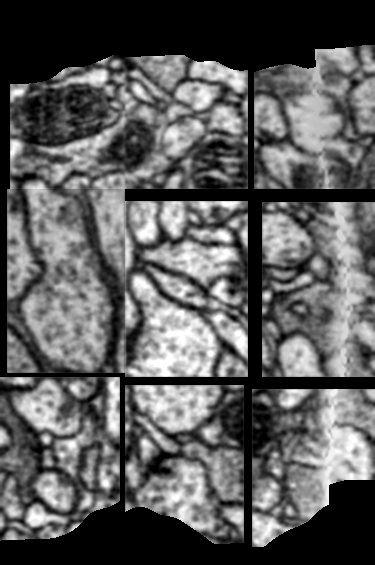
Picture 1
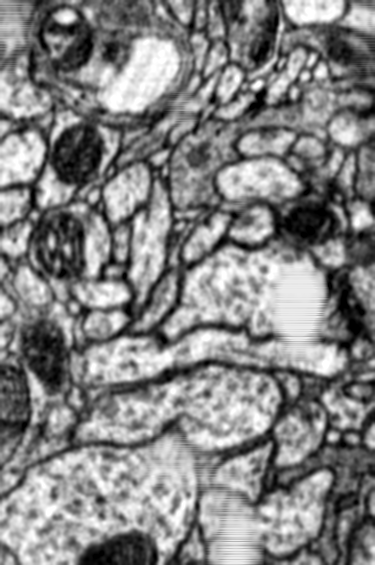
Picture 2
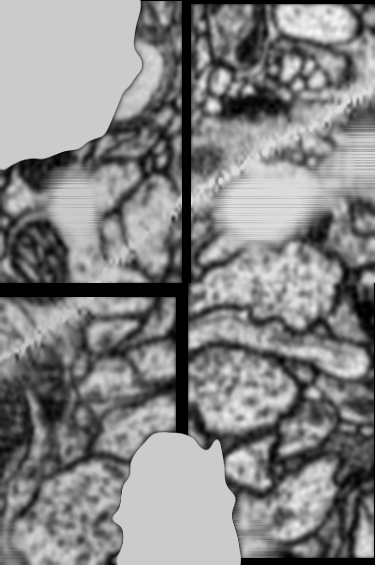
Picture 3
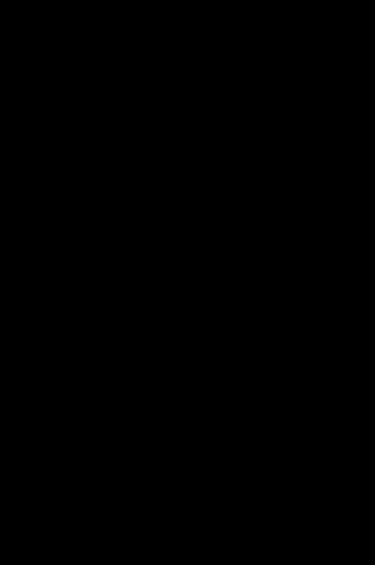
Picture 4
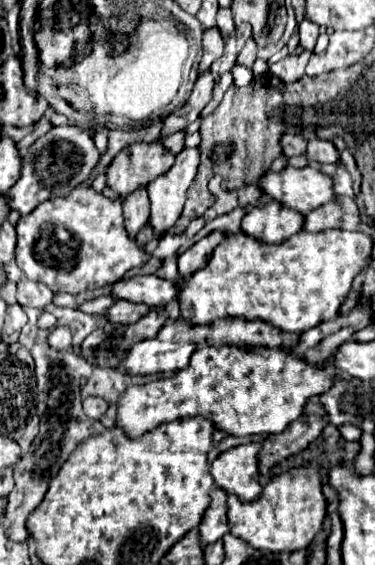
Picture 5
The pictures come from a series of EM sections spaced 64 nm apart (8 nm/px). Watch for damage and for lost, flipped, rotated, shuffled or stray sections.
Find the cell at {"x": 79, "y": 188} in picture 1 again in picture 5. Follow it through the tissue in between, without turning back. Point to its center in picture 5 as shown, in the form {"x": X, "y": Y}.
{"x": 94, "y": 407}

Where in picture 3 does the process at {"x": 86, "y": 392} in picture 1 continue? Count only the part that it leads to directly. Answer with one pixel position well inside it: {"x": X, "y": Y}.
{"x": 303, "y": 374}

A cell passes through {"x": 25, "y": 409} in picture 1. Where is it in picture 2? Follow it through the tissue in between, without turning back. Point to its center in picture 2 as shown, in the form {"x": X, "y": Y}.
{"x": 300, "y": 431}

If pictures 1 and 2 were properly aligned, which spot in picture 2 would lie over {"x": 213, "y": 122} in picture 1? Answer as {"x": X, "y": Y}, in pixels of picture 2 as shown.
{"x": 19, "y": 250}

